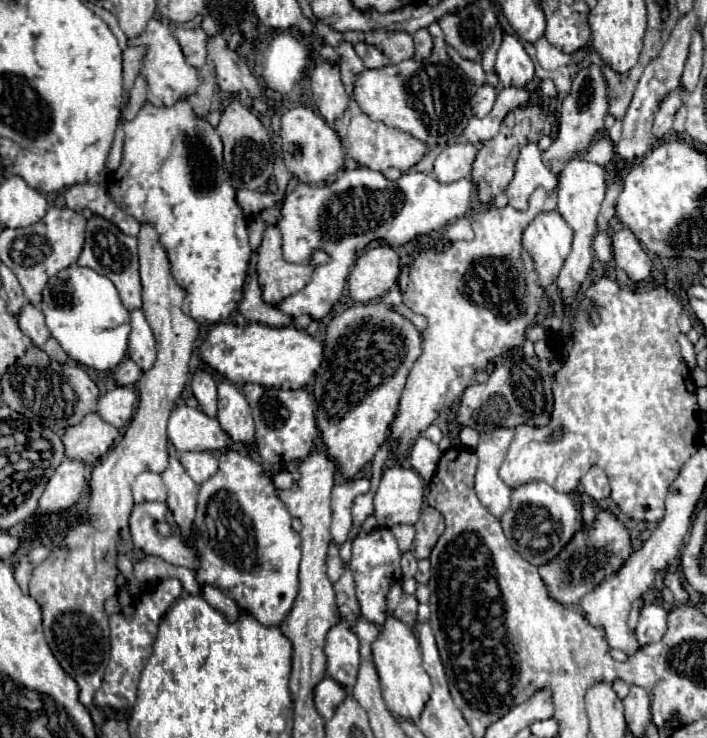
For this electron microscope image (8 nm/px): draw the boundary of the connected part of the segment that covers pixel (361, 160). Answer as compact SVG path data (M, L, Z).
M358 112L352 116L350 126L348 126L348 148L346 150L348 150L350 158L354 158L360 166L366 166L370 170L384 172L386 168L394 166L394 168L406 172L422 160L422 156L426 154L426 144L420 142L418 138L414 138L412 134L406 134L398 128L390 128L384 122L374 122L374 120L366 118L366 114Z

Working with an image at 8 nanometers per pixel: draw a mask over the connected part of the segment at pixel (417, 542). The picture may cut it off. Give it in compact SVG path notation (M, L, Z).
M424 508L420 514L420 520L416 522L416 538L414 538L414 548L412 554L420 558L428 558L432 548L436 546L438 538L444 532L444 518L438 510L434 508Z

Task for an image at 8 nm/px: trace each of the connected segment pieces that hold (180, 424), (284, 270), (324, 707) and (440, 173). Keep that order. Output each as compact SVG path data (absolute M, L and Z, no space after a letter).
M190 406L174 408L168 422L168 438L178 452L214 452L228 446L228 434L220 428L220 422Z
M276 226L266 228L262 246L258 250L258 286L262 290L262 300L268 306L278 306L290 294L296 294L310 282L312 264L290 264L280 254L280 232Z
M324 678L318 686L316 686L316 694L314 694L314 704L318 714L324 716L324 720L330 720L336 712L336 708L344 702L346 698L346 690L332 678Z
M458 142L458 144L446 146L434 162L436 178L442 184L456 182L460 178L468 178L476 152L478 152L478 148L470 142Z

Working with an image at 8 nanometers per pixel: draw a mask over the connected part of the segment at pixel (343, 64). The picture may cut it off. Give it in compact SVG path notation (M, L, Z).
M350 42L338 44L338 66L340 66L340 74L342 74L342 82L346 86L346 92L352 94L354 78L364 70L364 64L362 64L360 56L354 52L354 46Z

